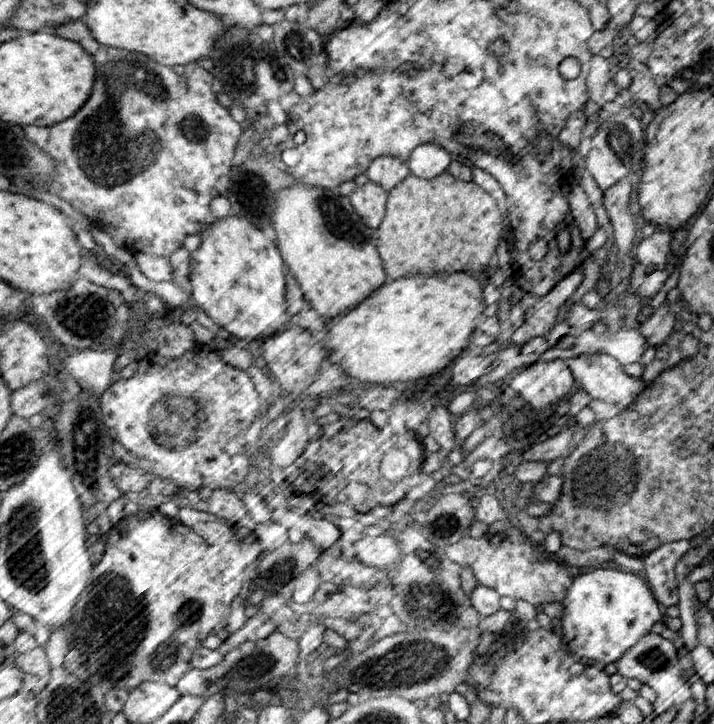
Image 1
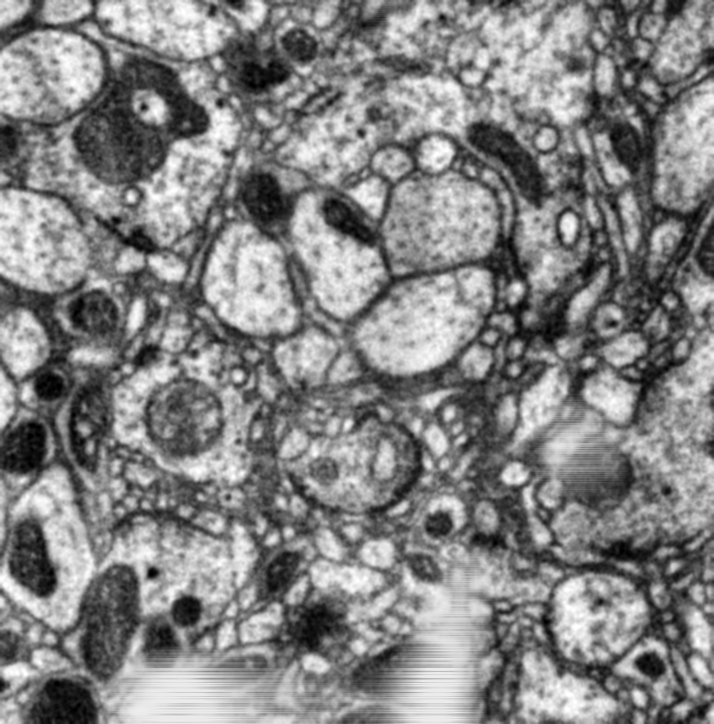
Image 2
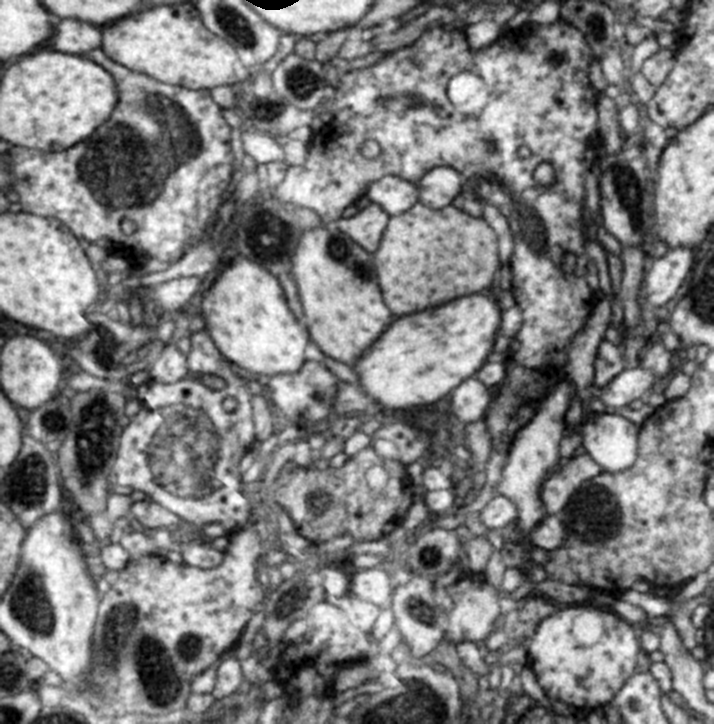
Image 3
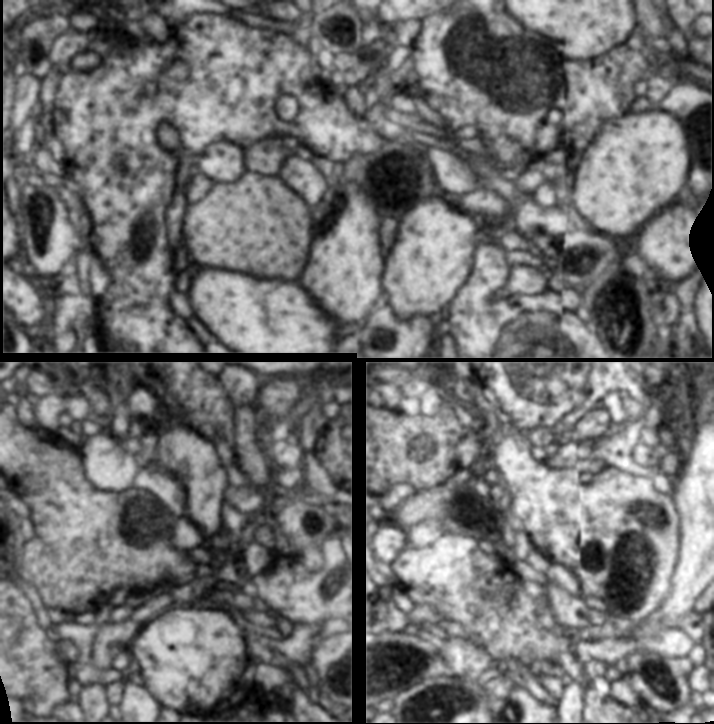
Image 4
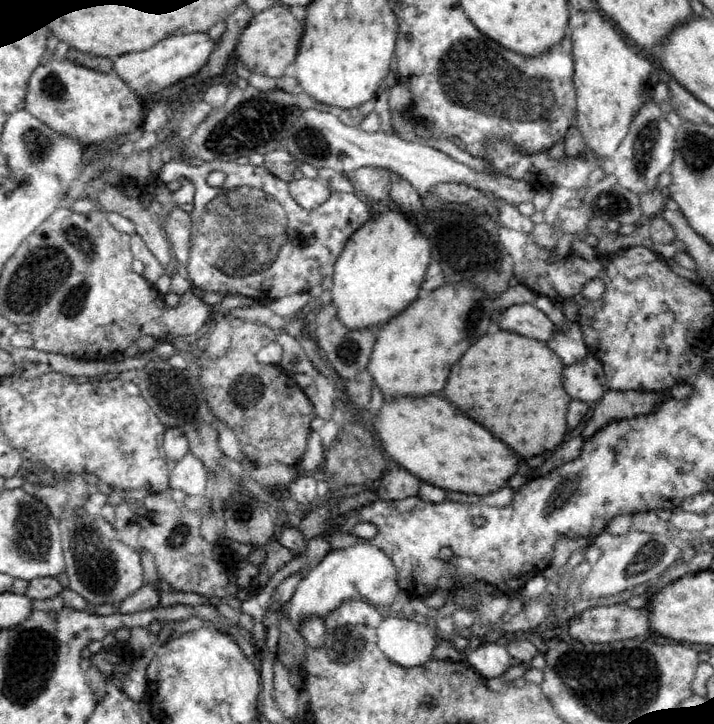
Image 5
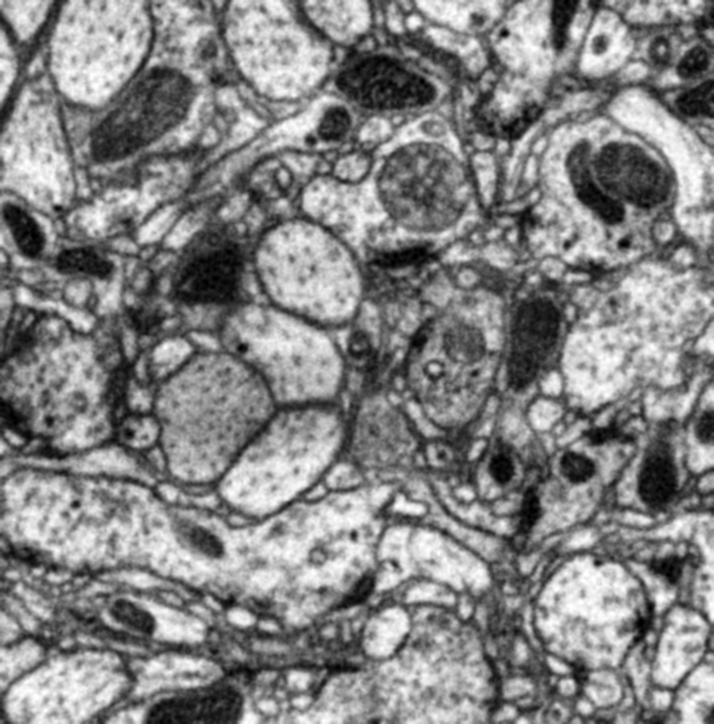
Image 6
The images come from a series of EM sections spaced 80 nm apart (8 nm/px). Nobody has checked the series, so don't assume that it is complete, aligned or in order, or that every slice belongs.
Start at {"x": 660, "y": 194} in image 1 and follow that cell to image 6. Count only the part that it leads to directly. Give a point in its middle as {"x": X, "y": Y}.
{"x": 64, "y": 694}

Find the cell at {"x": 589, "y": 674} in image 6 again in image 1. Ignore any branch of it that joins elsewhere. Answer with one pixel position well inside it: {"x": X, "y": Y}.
{"x": 655, "y": 661}

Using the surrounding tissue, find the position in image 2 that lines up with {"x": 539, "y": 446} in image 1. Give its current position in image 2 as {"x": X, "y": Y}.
{"x": 533, "y": 450}

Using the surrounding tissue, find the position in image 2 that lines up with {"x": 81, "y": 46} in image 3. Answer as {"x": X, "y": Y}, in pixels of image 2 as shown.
{"x": 77, "y": 19}

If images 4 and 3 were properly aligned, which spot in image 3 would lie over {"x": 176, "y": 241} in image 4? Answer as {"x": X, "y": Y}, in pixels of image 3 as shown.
{"x": 505, "y": 253}

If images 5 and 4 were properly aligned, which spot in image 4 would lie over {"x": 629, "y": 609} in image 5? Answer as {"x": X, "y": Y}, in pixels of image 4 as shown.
{"x": 9, "y": 263}

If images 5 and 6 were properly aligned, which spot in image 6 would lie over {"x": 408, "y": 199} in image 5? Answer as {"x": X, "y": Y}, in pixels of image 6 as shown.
{"x": 257, "y": 205}

